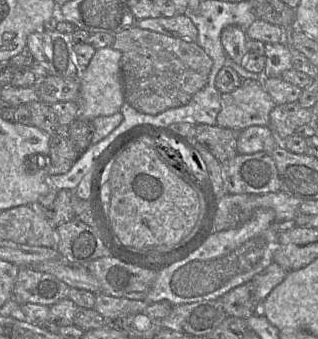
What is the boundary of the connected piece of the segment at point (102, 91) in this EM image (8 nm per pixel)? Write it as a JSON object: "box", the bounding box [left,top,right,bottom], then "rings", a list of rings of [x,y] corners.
{"box":[76,47,125,120],"rings":[[[106,47],[96,50],[89,65],[80,72],[80,92],[76,102],[79,106],[79,118],[93,120],[99,116],[111,116],[120,111],[125,103],[123,78],[120,69],[121,52]]]}

